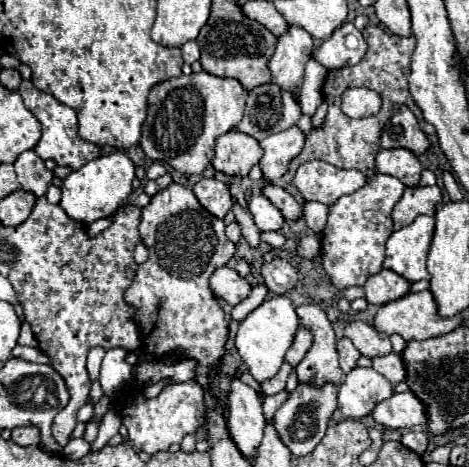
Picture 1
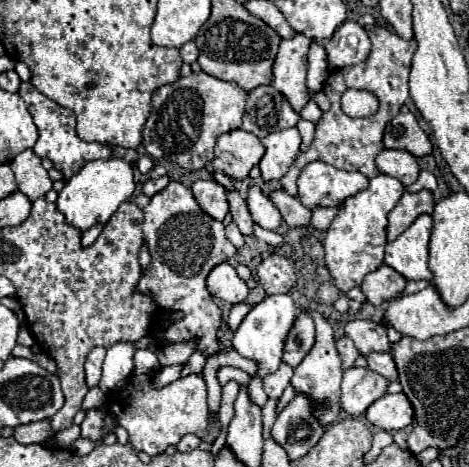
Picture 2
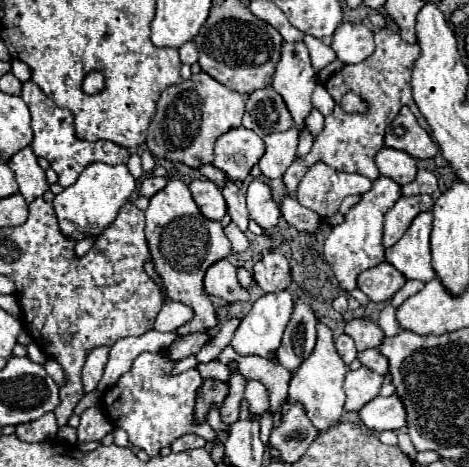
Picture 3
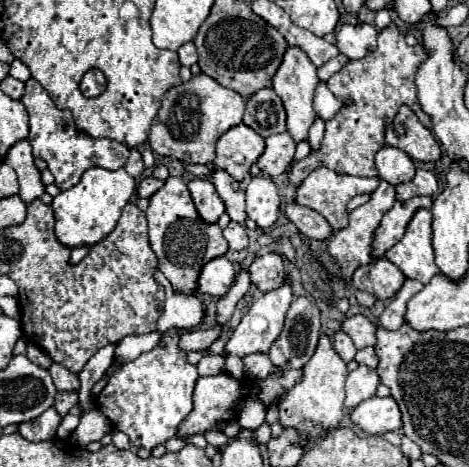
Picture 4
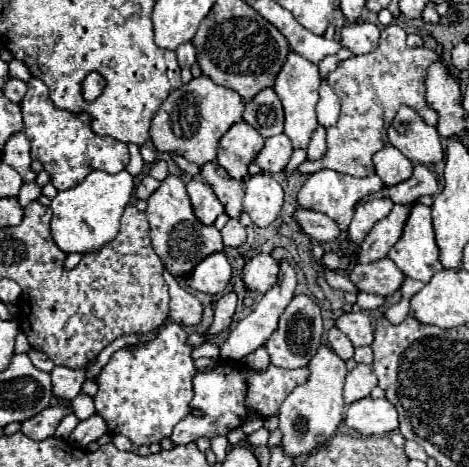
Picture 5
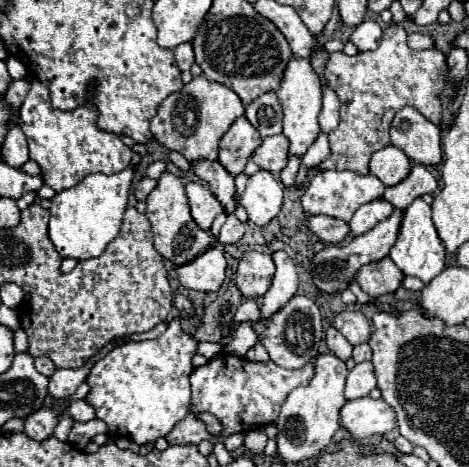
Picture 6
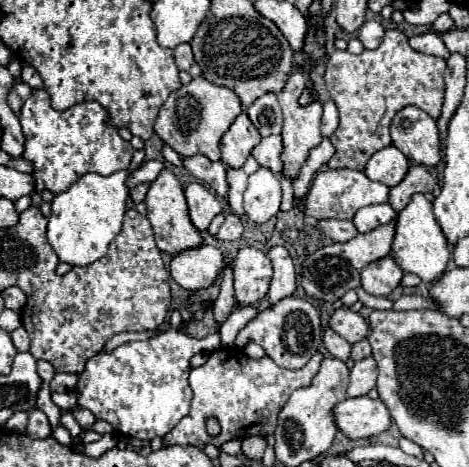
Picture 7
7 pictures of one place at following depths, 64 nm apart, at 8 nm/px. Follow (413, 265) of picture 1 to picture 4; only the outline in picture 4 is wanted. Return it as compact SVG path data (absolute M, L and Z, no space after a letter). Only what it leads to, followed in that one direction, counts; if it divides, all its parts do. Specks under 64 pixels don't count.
M420 208L412 216L404 238L386 252L386 258L396 264L406 278L420 280L422 284L428 284L432 276L440 272L440 268L434 264L430 210Z

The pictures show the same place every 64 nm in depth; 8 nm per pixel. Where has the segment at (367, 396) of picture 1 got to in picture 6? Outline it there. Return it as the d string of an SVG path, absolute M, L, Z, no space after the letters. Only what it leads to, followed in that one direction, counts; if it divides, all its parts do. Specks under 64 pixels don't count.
M360 362L354 366L354 370L350 370L344 394L348 400L354 400L354 398L368 396L370 390L374 388L376 388L376 376L374 376L372 362Z

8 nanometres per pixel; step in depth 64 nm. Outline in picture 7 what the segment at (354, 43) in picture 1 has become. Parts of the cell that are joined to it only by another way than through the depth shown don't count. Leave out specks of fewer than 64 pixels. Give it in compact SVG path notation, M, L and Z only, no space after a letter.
M374 20L364 22L362 28L358 30L358 40L364 44L364 48L370 48L370 50L378 48L382 38L384 38L384 28Z

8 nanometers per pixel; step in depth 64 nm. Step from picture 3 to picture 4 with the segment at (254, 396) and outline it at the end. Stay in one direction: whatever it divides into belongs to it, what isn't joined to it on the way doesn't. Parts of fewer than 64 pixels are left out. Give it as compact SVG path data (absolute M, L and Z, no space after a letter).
M254 390L252 396L246 400L242 412L240 412L238 424L244 430L256 430L258 426L264 424L264 416L266 416L266 408L264 408L264 404L260 404L256 400L256 390Z

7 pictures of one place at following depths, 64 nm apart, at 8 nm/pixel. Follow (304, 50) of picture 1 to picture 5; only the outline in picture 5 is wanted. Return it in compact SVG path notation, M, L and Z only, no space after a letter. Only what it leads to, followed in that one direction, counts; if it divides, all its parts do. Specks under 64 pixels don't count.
M290 52L286 64L282 66L274 92L282 100L284 106L284 134L292 140L294 148L308 148L312 132L318 128L316 120L316 104L318 104L318 88L320 88L320 76L318 76L318 66L312 64L310 60L304 60L300 54Z

